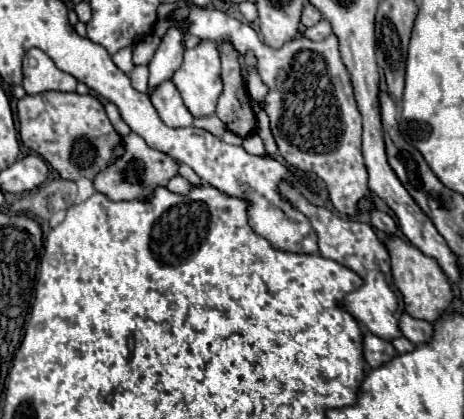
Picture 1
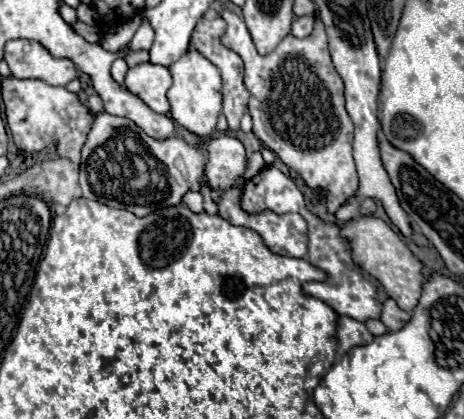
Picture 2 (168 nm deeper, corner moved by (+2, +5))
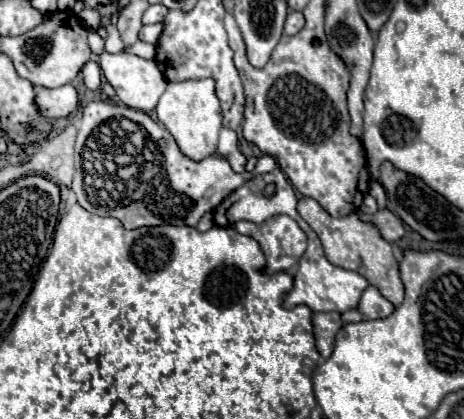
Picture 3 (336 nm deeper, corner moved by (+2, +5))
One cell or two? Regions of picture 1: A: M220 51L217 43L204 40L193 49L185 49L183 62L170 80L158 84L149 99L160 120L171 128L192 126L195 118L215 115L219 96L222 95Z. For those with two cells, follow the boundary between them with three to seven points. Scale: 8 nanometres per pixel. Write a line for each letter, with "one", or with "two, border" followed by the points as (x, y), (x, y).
A: two, border (171, 78), (171, 82), (177, 89), (183, 105), (194, 119)

